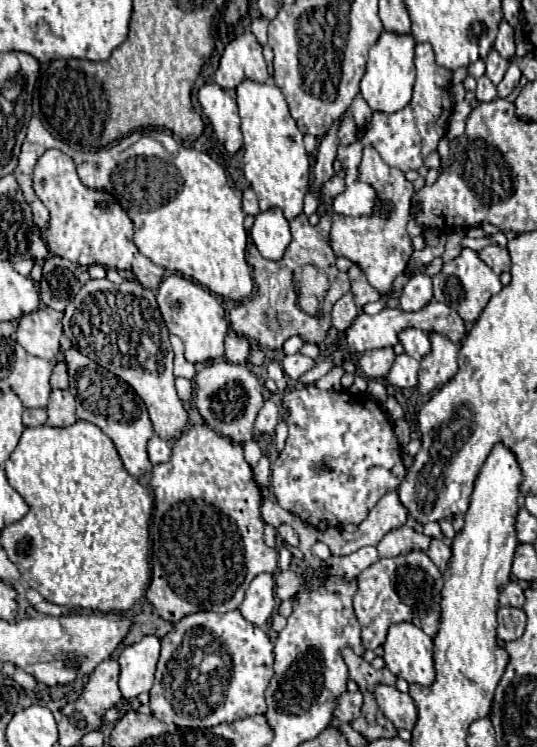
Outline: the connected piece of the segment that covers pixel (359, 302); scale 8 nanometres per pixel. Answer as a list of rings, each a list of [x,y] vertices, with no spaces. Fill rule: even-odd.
[[[352,265],[348,271],[350,283],[352,283],[352,295],[354,295],[354,303],[358,309],[362,309],[362,305],[370,303],[370,301],[378,301],[380,295],[376,289],[372,289],[372,285],[368,285],[368,279],[364,277],[364,273],[360,271],[358,265]]]

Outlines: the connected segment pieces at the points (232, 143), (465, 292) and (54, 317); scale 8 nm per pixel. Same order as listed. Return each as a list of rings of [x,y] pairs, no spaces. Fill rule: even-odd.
[[[210,83],[198,91],[198,101],[202,105],[202,111],[208,115],[218,141],[228,153],[236,153],[242,147],[242,133],[238,127],[238,107],[232,93]]]
[[[462,249],[462,253],[454,261],[444,263],[440,273],[432,275],[432,283],[434,283],[434,299],[450,301],[450,305],[456,307],[458,315],[466,323],[474,323],[480,317],[480,313],[484,311],[490,297],[494,293],[500,293],[500,289],[502,289],[498,275],[494,275],[492,269],[484,261],[480,261],[478,253],[470,251],[470,249]]]
[[[40,307],[24,315],[16,329],[16,343],[26,349],[26,353],[54,359],[60,351],[62,339],[62,313],[50,307]]]

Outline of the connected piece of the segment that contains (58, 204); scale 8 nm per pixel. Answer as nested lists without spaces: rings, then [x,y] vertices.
[[[48,149],[34,167],[32,187],[36,197],[48,207],[50,223],[46,229],[46,243],[50,253],[72,261],[78,267],[104,265],[118,271],[132,271],[140,285],[156,291],[164,277],[164,269],[144,257],[134,245],[134,225],[120,201],[102,189],[88,189],[78,173],[72,157],[60,149]]]

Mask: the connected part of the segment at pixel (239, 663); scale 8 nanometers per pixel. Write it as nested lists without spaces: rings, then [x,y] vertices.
[[[198,611],[186,615],[164,639],[160,661],[156,669],[156,679],[150,689],[150,707],[152,715],[162,719],[164,723],[174,723],[178,727],[212,727],[222,721],[230,723],[234,719],[266,713],[264,691],[272,677],[272,641],[264,629],[254,623],[248,623],[240,611],[230,613],[214,613],[214,611]]]

